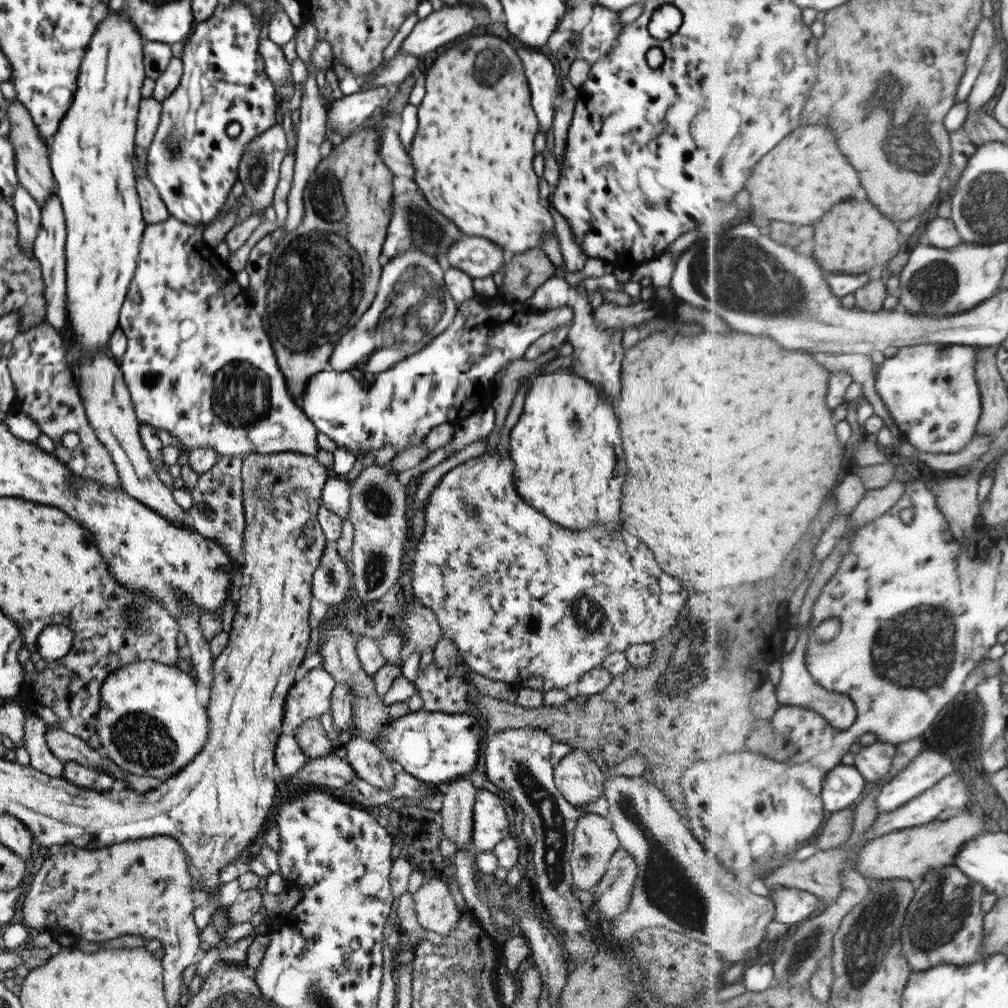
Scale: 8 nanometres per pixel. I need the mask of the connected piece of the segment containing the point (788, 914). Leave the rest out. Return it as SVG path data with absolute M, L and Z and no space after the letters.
M779 888L770 890L769 896L776 906L775 921L797 924L813 918L819 911L819 897L808 890Z

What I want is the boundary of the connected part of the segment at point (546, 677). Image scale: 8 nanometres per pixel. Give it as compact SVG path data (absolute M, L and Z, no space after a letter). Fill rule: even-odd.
M496 449L471 457L445 472L428 494L423 516L422 533L415 546L413 567L409 573L414 599L437 617L441 636L455 646L460 663L465 663L470 670L489 680L501 680L517 689L529 688L543 693L553 688L562 689L578 681L585 672L599 667L613 652L623 652L627 646L635 644L653 644L659 637L663 637L663 632L667 632L672 622L678 618L687 596L675 578L659 570L651 550L625 524L622 523L619 529L609 529L603 523L593 523L587 529L565 529L527 505L515 489L513 461L509 456L501 457Z

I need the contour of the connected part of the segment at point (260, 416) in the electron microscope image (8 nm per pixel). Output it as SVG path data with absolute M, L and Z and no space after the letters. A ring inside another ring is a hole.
M169 216L163 222L148 224L143 229L137 254L137 264L129 282L127 294L125 294L125 299L121 304L117 322L126 338L126 349L117 363L124 384L129 391L135 416L138 422L143 422L143 424L155 429L165 430L189 450L211 448L213 452L217 452L220 456L241 456L242 458L251 452L257 452L258 454L296 452L307 456L315 456L315 453L319 451L319 446L315 442L317 430L309 422L298 403L288 393L284 377L277 366L273 347L269 343L267 333L263 330L262 319L254 313L251 300L248 300L246 288L239 286L237 280L235 280L235 273L227 267L226 258L222 258L214 249L204 244L202 230L206 225L191 226L191 224L183 224L183 222Z

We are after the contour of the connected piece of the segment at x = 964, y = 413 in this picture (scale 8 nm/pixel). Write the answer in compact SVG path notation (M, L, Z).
M918 344L915 346L901 347L895 355L887 357L884 361L874 369L876 373L875 390L878 396L881 398L884 406L888 409L891 416L898 422L899 430L904 439L914 446L919 452L929 452L935 454L958 454L962 452L971 444L971 440L974 440L974 436L978 432L978 424L982 418L982 390L979 387L979 381L977 376L977 364L979 364L979 352L978 348L974 346L965 346L960 344Z

